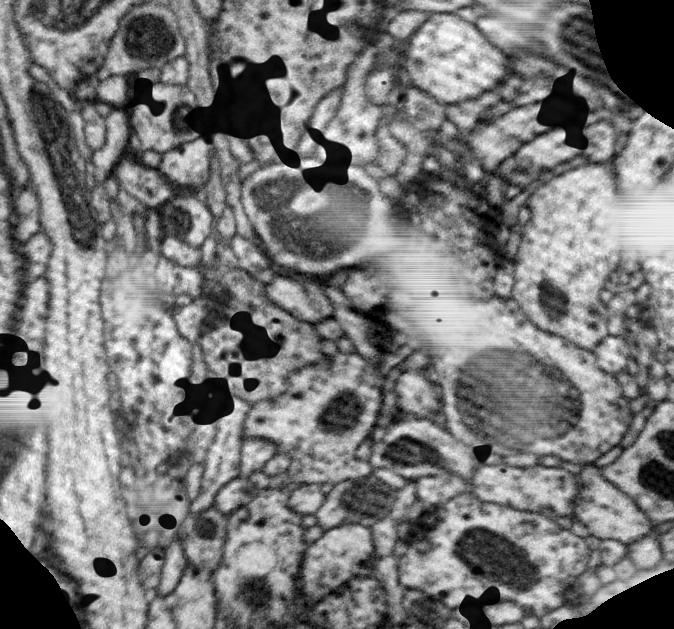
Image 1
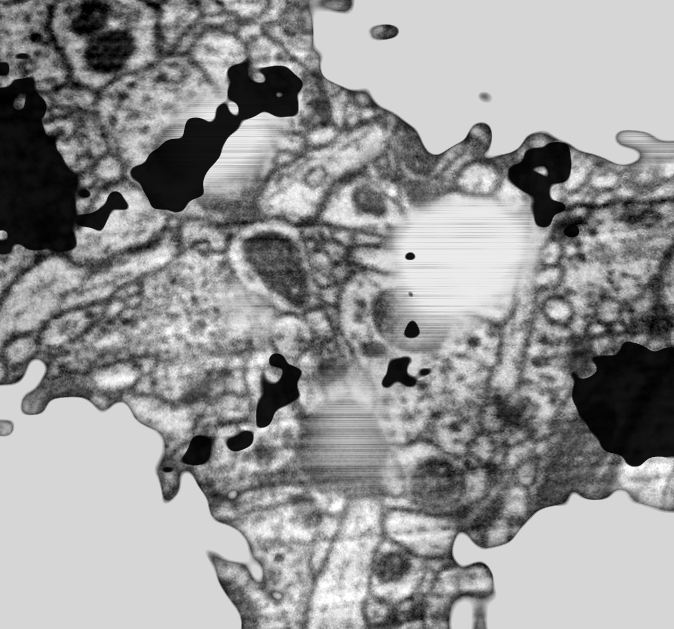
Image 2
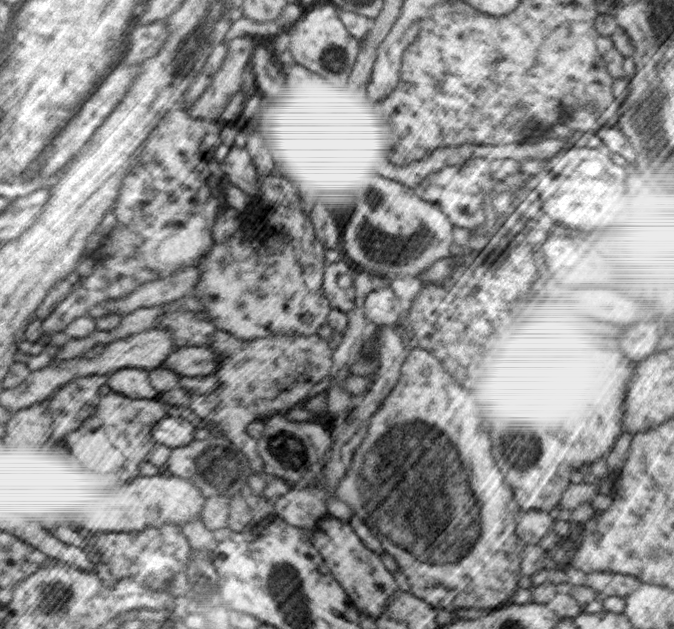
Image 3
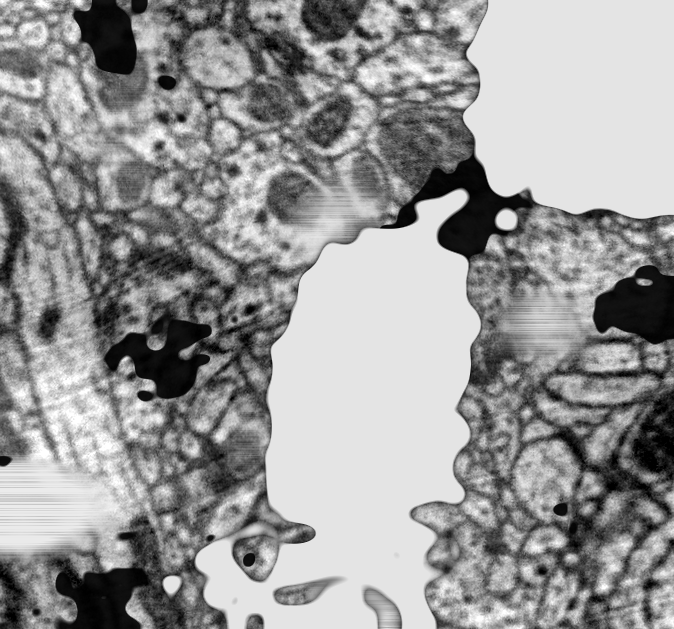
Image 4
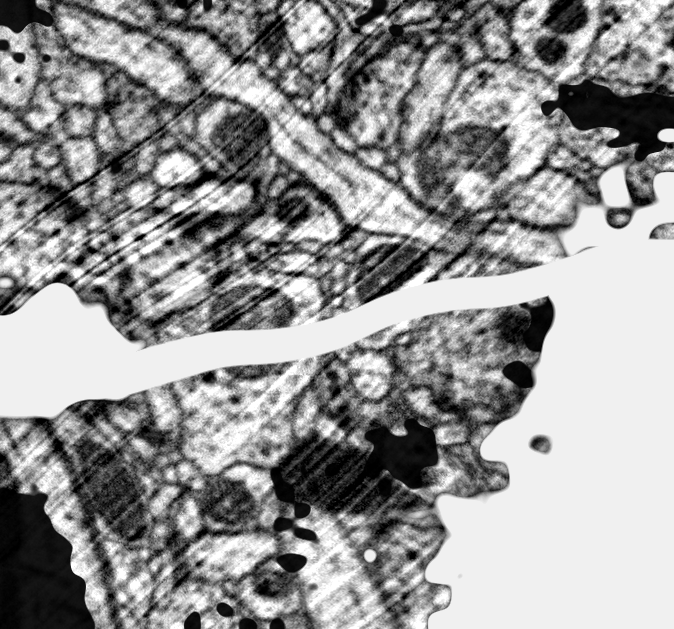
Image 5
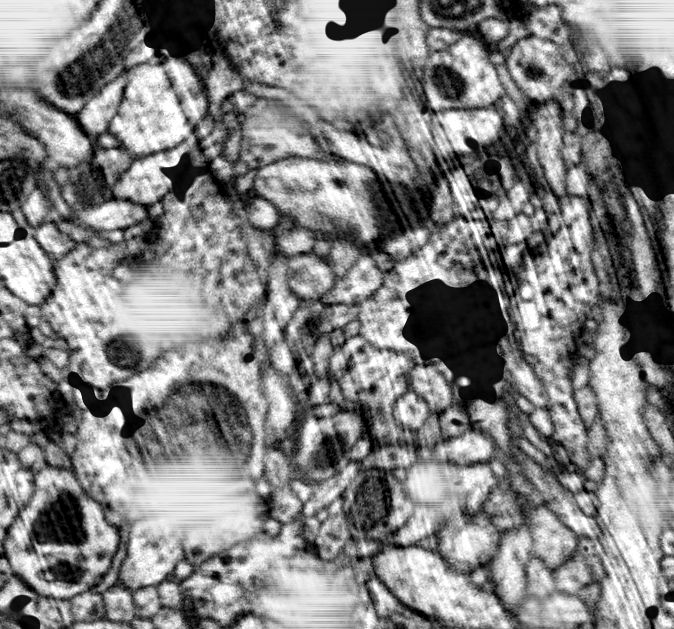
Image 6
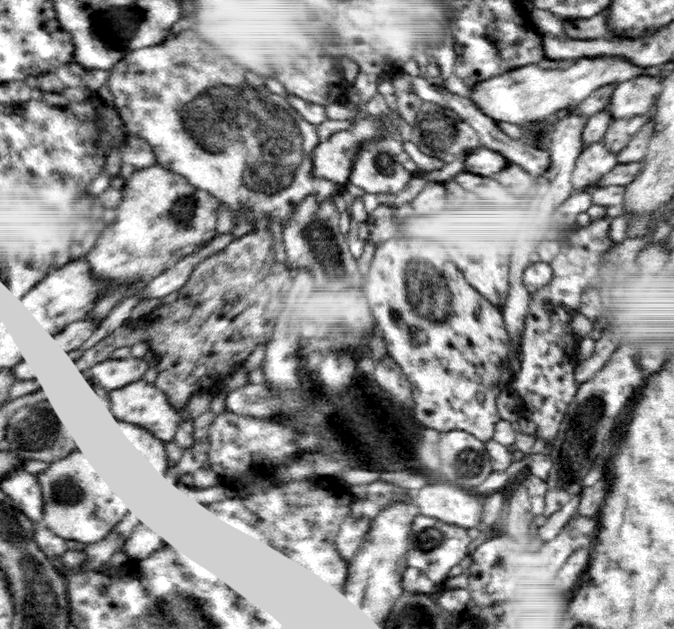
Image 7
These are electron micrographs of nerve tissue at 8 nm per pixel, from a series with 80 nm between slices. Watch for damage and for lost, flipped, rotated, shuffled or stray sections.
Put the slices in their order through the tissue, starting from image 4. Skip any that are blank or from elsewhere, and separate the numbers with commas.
4, 1, 3, 6, 7, 2, 5

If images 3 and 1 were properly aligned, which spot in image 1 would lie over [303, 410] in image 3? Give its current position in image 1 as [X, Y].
[382, 413]

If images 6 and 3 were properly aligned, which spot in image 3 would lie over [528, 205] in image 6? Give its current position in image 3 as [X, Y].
[236, 134]

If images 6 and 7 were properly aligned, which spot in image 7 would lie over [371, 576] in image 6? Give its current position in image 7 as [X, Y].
[460, 77]

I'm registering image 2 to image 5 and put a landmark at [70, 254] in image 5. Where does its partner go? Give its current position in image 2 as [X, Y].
[574, 268]

